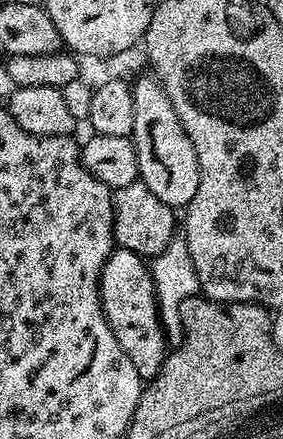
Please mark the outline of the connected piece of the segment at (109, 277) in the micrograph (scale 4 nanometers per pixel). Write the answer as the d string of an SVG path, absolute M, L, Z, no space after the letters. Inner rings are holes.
M115 247L101 269L99 299L103 302L103 312L113 329L113 337L117 337L117 345L125 349L125 357L133 361L133 369L137 369L144 381L157 377L168 357L169 344L160 319L148 260L137 253L129 253L129 249L124 247Z

